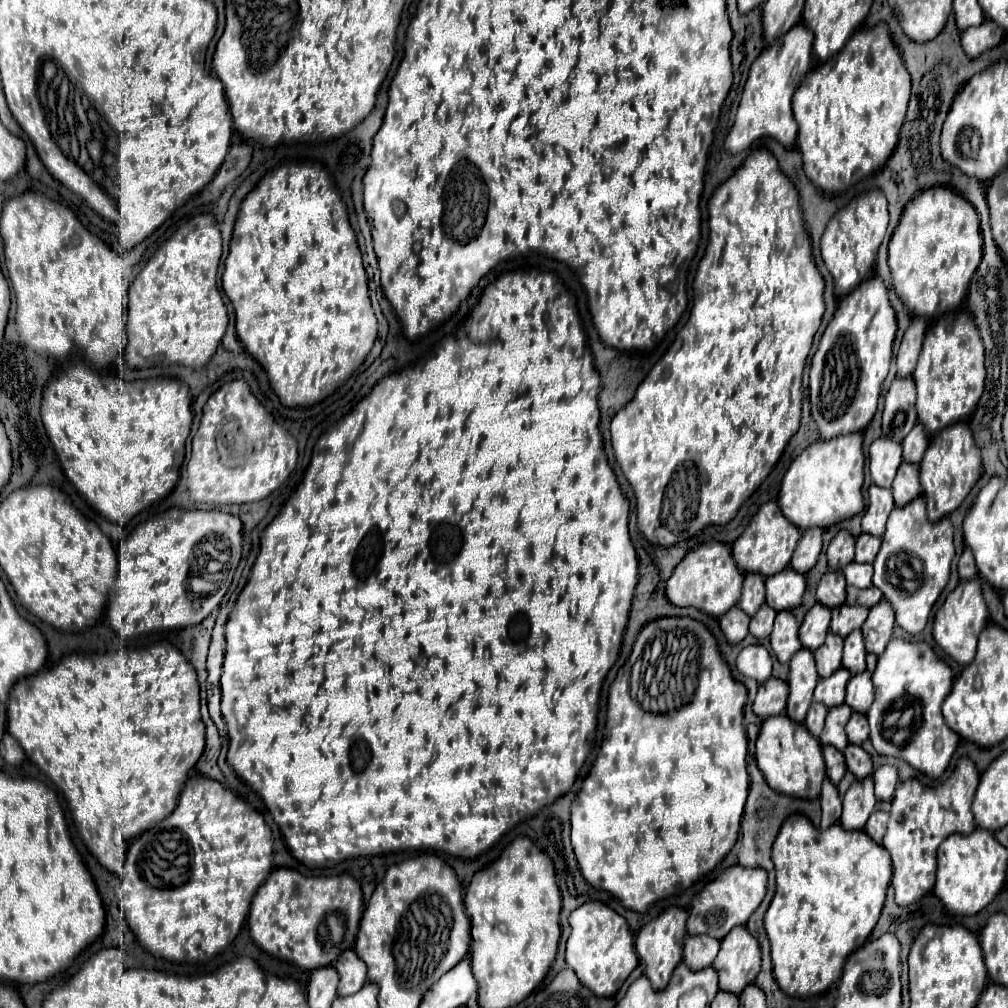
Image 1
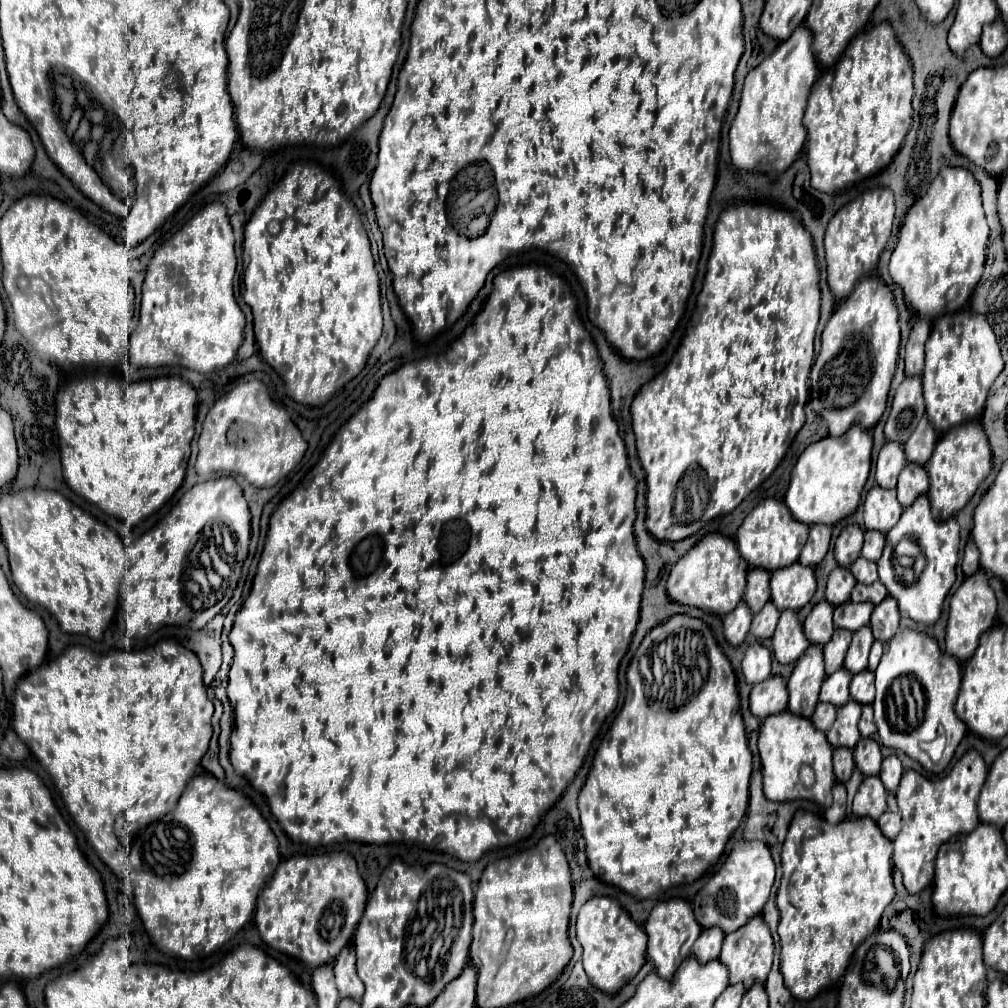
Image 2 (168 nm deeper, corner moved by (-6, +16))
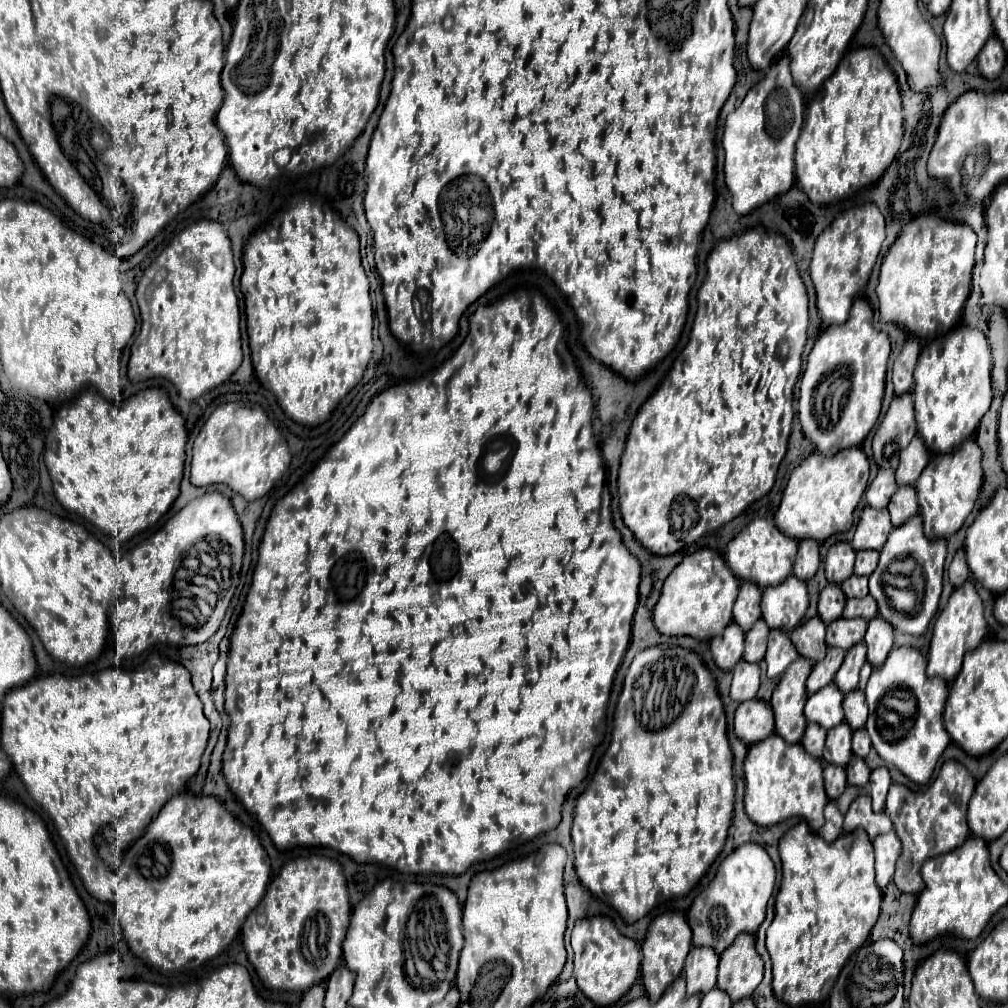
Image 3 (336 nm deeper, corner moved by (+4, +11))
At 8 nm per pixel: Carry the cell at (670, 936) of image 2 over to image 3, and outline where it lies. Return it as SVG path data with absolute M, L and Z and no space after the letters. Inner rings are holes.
M667 911L651 923L651 927L647 931L647 937L641 945L641 953L643 953L641 975L643 975L643 985L645 985L645 993L647 993L649 1001L657 1003L659 997L665 993L665 989L681 975L685 957L687 957L691 947L693 947L691 929L689 929L689 923L685 921L683 913Z

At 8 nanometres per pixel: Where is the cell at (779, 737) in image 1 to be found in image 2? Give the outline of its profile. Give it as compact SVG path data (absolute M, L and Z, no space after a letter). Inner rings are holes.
M783 710L775 716L765 718L759 730L759 754L761 754L761 764L763 764L763 790L767 792L767 798L771 800L807 798L825 808L831 804L831 786L835 782L833 768L831 768L833 748L827 742L825 734L811 724L811 720L797 716L789 710ZM801 764L813 766L815 776L817 776L817 782L813 788L805 788L799 782Z

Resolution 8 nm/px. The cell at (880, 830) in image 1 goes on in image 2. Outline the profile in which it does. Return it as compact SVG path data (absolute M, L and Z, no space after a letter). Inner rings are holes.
M887 810L887 812L881 814L881 818L877 820L877 824L879 824L881 832L883 832L889 840L893 840L893 838L897 836L899 828L901 828L901 816L899 816L899 812Z

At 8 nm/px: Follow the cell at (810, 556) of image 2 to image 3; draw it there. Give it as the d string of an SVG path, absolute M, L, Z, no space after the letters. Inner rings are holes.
M805 539L799 541L799 553L797 553L797 561L795 561L795 569L793 575L801 581L809 581L817 569L819 569L819 543L813 539Z

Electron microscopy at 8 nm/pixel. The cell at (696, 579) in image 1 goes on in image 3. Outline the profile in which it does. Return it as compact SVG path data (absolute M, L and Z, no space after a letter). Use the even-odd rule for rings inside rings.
M699 549L685 555L663 583L661 597L653 609L655 627L663 635L689 635L697 641L709 641L733 621L733 603L737 599L737 591L739 581L733 577L719 553Z

